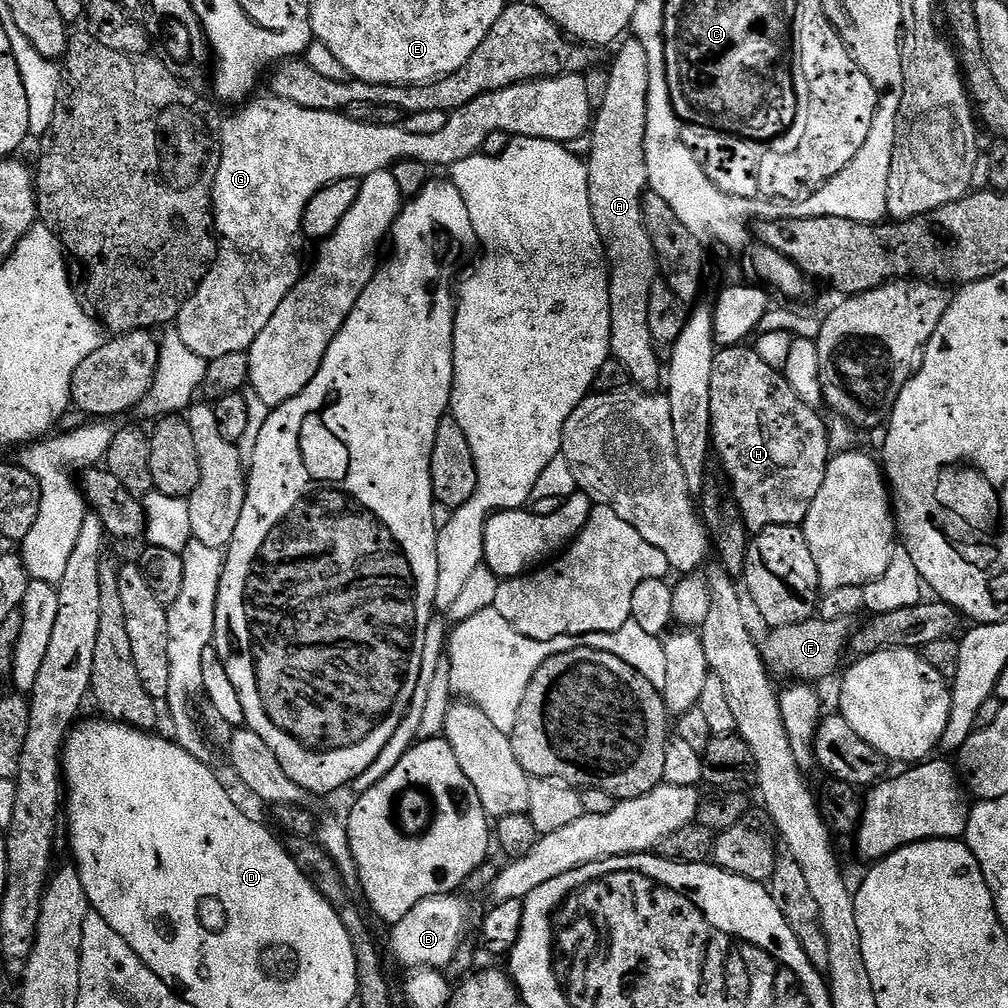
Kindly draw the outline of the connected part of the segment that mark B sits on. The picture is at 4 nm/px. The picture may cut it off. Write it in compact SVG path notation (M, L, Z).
M459 895L426 898L406 914L397 924L391 925L392 948L413 969L434 968L444 970L451 965L456 951L461 948L464 927L468 924L468 908L459 900Z

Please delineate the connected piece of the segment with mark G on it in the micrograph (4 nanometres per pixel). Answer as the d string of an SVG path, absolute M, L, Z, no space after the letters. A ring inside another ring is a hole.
M580 74L574 76L548 76L544 80L527 80L525 84L515 84L509 88L494 90L490 94L482 94L478 98L474 98L474 102L470 102L466 106L459 108L457 112L451 113L446 126L443 126L442 130L430 134L408 133L403 126L395 124L354 122L347 114L306 110L302 106L294 106L294 102L289 100L283 100L271 94L265 96L265 100L253 99L251 102L245 103L241 107L245 107L241 112L234 113L229 120L225 119L220 125L220 161L216 167L216 177L212 187L212 214L214 217L214 232L218 237L218 247L208 272L204 276L204 281L196 287L196 292L184 303L182 310L176 315L174 321L174 331L180 335L182 342L186 342L186 346L190 346L190 350L194 350L194 354L198 354L206 361L222 358L222 354L247 352L252 347L254 338L258 338L258 334L262 334L262 330L266 330L266 322L270 322L270 318L274 318L274 310L278 310L278 306L282 306L282 302L290 294L290 290L296 285L297 280L300 279L302 267L300 268L300 260L296 257L296 236L299 237L301 235L300 223L304 217L304 211L310 202L310 198L314 198L314 194L318 194L318 190L322 190L339 180L363 178L375 172L391 169L392 165L397 164L399 160L422 162L432 170L436 170L436 167L448 170L451 169L452 165L462 162L462 158L470 158L477 155L481 151L483 143L486 142L486 137L495 131L505 131L511 138L518 136L542 138L543 140L553 140L568 146L573 143L571 140L578 139L583 132L585 135L591 129L594 119L594 105L590 102L589 96L586 95L586 82L584 81L584 76Z

